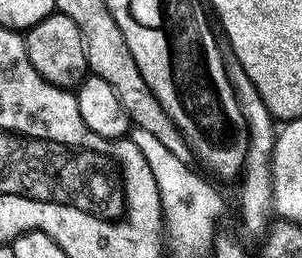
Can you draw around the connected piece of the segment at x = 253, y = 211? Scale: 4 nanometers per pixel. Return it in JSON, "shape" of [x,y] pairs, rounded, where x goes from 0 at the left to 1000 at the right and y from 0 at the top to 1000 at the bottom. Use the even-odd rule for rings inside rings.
{"shape":[[[735,140],[722,147],[722,182],[728,186],[728,233],[742,233],[742,279],[755,279],[755,326],[768,326],[781,384],[801,384],[801,442],[815,442],[815,473],[828,473],[831,539],[821,543],[815,628],[801,640],[795,678],[801,756],[788,767],[791,791],[801,795],[801,860],[828,891],[874,888],[871,895],[877,895],[897,872],[894,829],[901,845],[911,826],[901,636],[907,632],[914,465],[887,434],[861,357],[848,357],[848,326],[834,326],[834,310],[821,310],[821,279],[808,279],[795,233],[781,233],[781,217],[768,202],[768,171]]]}

